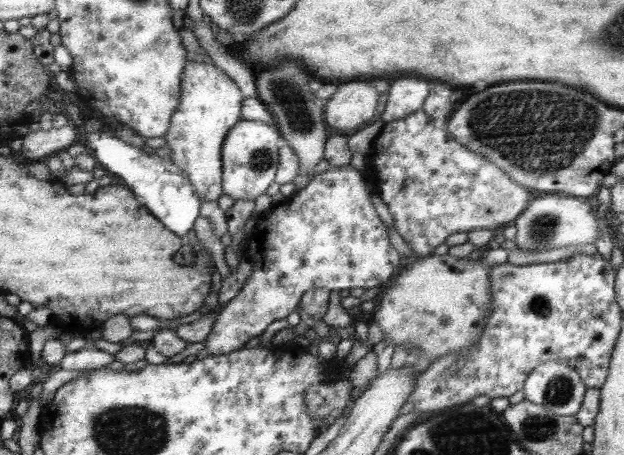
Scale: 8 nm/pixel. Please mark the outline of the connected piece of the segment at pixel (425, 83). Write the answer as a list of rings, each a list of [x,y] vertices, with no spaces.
[[[403,76],[389,86],[379,117],[384,123],[404,119],[419,110],[429,94],[429,84],[433,80],[423,80],[417,76]]]

